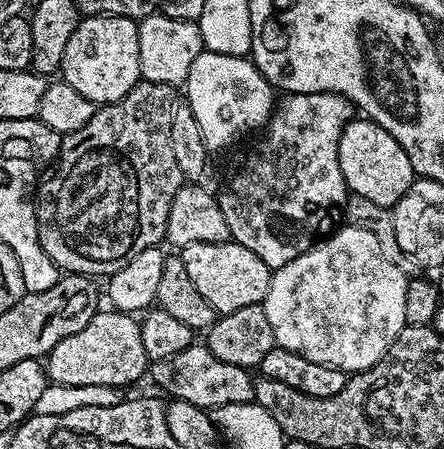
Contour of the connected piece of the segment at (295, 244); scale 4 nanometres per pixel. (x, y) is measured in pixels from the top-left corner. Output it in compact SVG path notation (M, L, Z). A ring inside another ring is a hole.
M292 93L286 94L285 99L276 104L272 115L269 116L268 123L263 128L261 140L257 143L257 151L253 151L245 159L245 164L234 173L229 179L229 192L224 196L220 196L219 202L223 209L223 217L227 221L230 240L239 245L243 245L247 249L251 249L251 253L255 253L255 257L259 257L259 261L266 263L271 269L276 269L287 265L287 261L295 261L295 257L299 257L303 253L307 253L314 243L318 242L322 233L328 232L334 226L333 210L344 208L345 200L349 198L351 192L345 186L345 178L343 177L343 169L339 169L339 137L343 133L345 126L349 124L349 120L354 118L355 108L353 102L347 97L336 95L335 93Z

